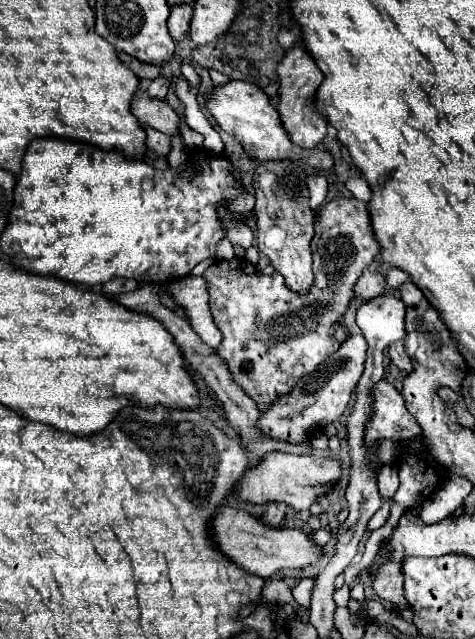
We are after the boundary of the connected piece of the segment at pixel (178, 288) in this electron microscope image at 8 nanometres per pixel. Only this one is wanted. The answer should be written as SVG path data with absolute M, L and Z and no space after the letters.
M186 275L180 279L174 279L166 291L172 295L174 303L180 305L192 325L192 329L198 333L198 337L212 349L216 349L222 341L222 335L218 327L212 321L212 313L208 307L208 289L204 277Z

